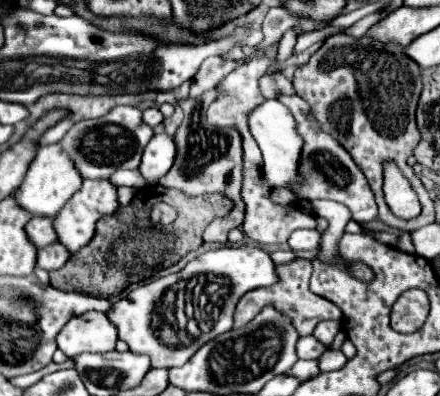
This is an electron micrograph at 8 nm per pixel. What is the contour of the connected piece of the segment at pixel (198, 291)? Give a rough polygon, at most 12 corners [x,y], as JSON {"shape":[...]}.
{"shape":[[249,242],[203,252],[147,286],[179,286],[185,328],[151,314],[151,364],[183,366],[233,328],[245,292],[279,276]]}

